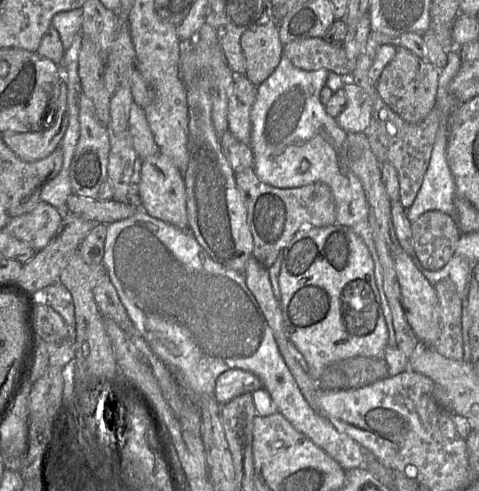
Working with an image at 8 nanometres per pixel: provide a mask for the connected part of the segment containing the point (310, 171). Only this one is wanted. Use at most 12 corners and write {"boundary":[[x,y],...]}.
{"boundary":[[282,53],[257,87],[249,146],[259,180],[327,184],[336,224],[368,219],[342,171],[348,133],[320,101],[349,78]]}

